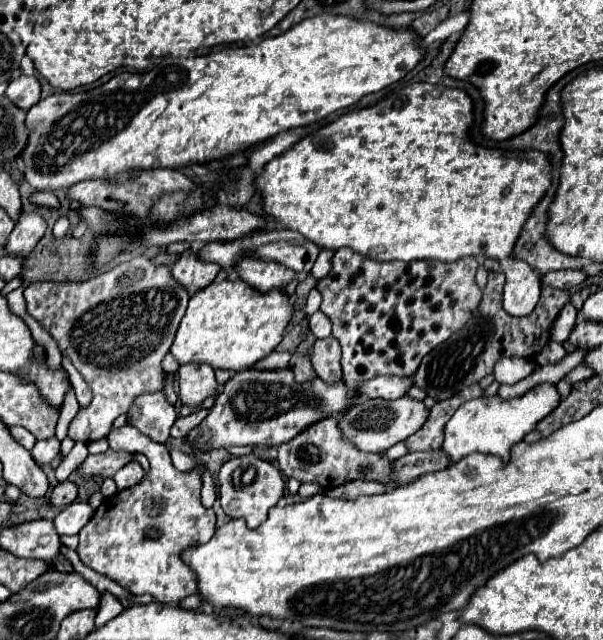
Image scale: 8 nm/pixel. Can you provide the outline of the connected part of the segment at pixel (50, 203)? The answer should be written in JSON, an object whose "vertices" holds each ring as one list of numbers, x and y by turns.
{"vertices":[[35,191,29,197,29,201,35,203,35,205,39,205,39,207,45,207,45,209,53,209,53,211,59,211,61,209,61,203,55,197,55,193,39,193,39,191]]}

